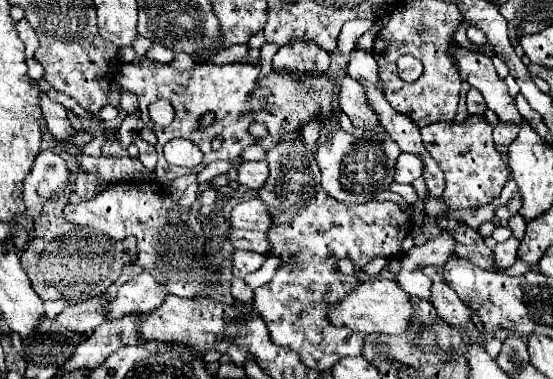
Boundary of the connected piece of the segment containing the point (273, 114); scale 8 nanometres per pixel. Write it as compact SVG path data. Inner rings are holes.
M131 63L131 65L121 67L115 81L121 85L123 91L137 95L141 121L145 125L153 125L153 131L159 139L155 145L157 155L159 155L159 163L155 169L157 183L167 185L179 177L179 167L167 163L163 157L163 145L175 137L189 139L191 143L199 145L201 151L205 153L203 163L201 163L205 167L207 163L217 161L217 159L237 159L247 145L261 145L265 151L275 147L275 133L279 133L279 129L283 127L281 123L287 121L287 117L303 117L303 125L307 125L309 121L313 121L317 117L317 111L321 109L321 113L325 115L325 123L331 121L329 119L331 117L331 79L327 73L319 75L315 79L315 75L297 77L293 73L271 71L261 81L261 85L257 85L257 75L259 75L259 65L245 65L245 63L195 65L189 71L189 79L187 79L187 71L179 71L171 65L139 67L139 65ZM157 99L171 101L171 105L175 109L173 125L159 127L151 121L147 107L149 107L149 103L153 103ZM207 111L215 113L215 123L208 126L205 131L197 131L197 119L201 115L205 115ZM251 123L263 123L267 127L269 135L265 139L247 139L247 129ZM215 137L223 141L219 151L211 149L211 141Z

